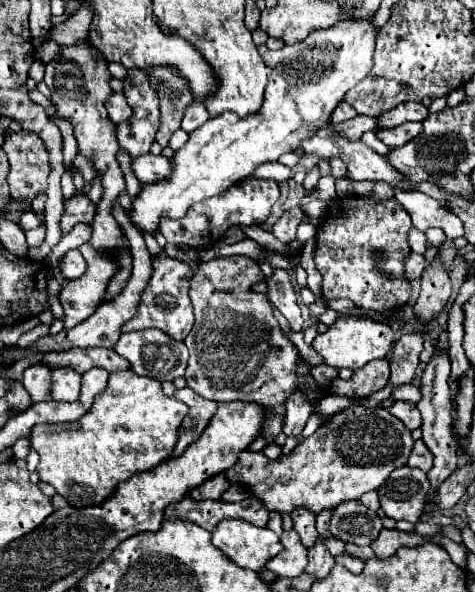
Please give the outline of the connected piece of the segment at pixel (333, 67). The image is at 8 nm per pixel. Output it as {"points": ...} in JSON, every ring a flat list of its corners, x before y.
{"points":[[374,17,342,19,328,29,314,31,296,45,268,51,264,63,272,71,260,111,244,119,224,111,194,129,186,145,170,159,174,167,172,175,156,183,142,183,138,197,132,201,132,225,142,235,154,235,162,217,180,219,194,203,220,195,236,181,252,175,258,165,276,161,280,155,298,149,300,141,306,139,314,127,328,123,330,113,342,101,344,93,370,73,376,35]]}

